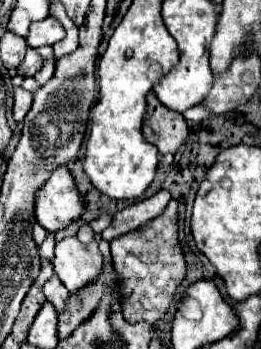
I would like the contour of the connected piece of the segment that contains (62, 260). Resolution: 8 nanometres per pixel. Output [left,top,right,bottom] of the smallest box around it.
[53,236,103,294]

